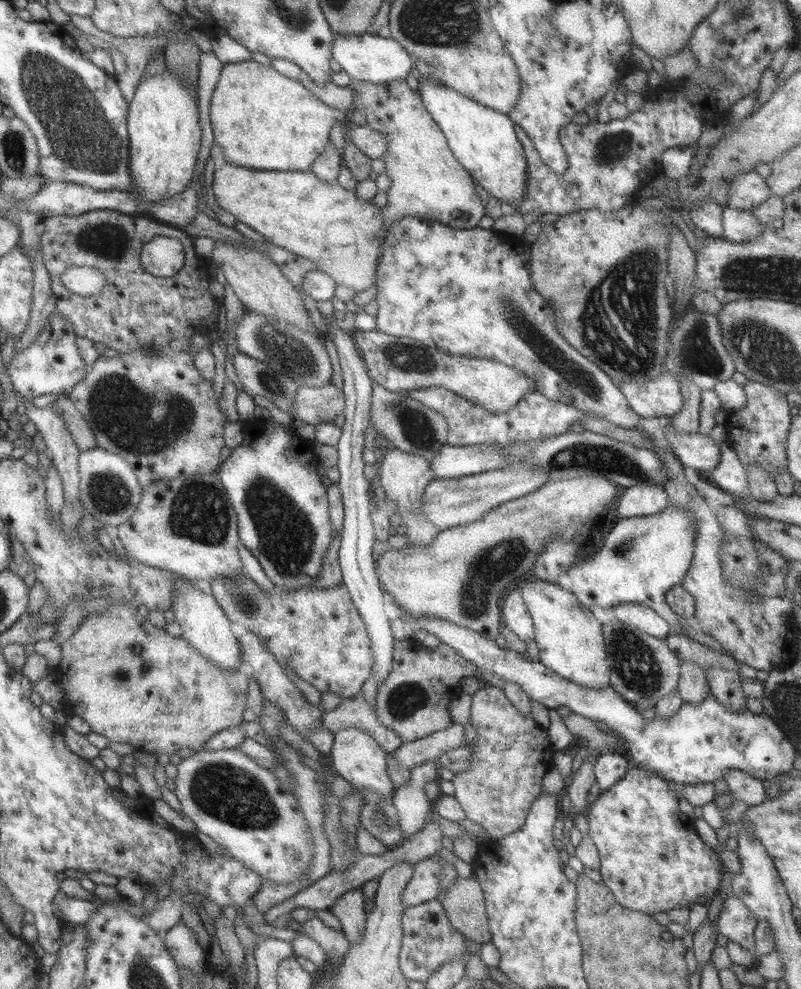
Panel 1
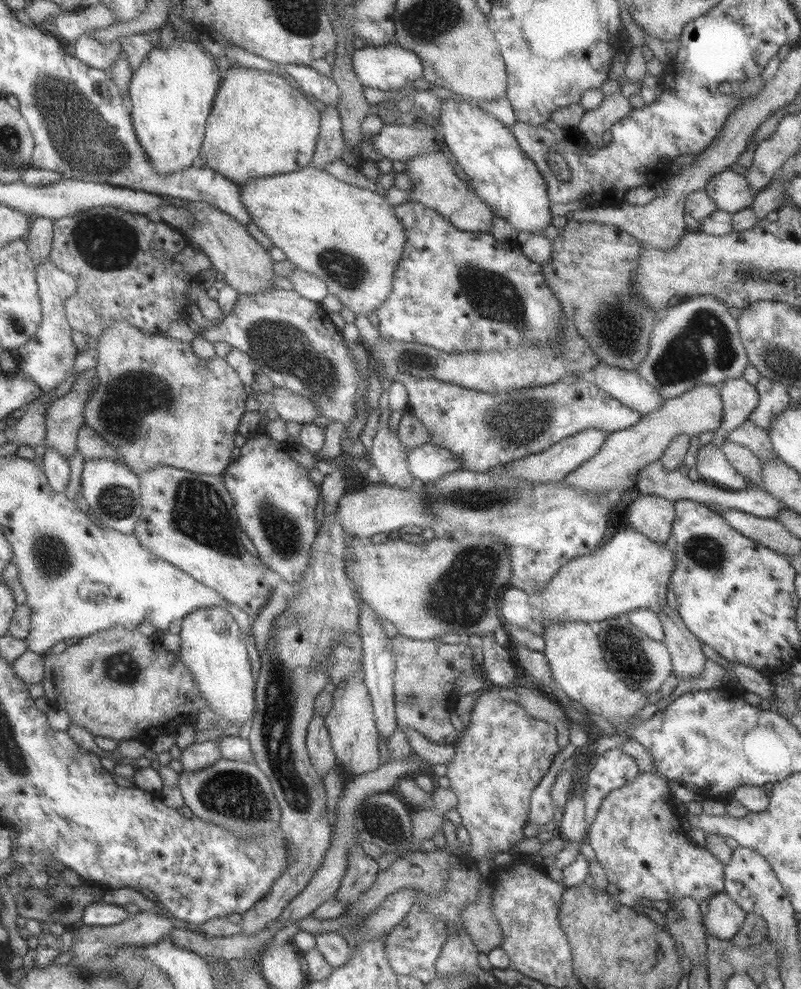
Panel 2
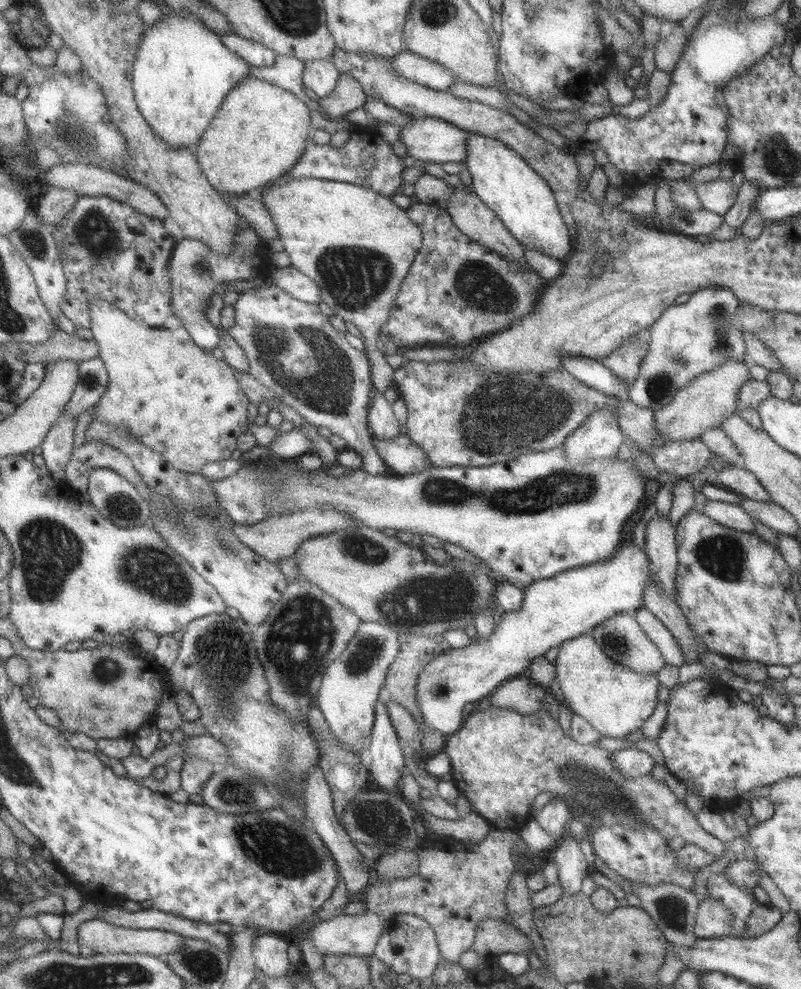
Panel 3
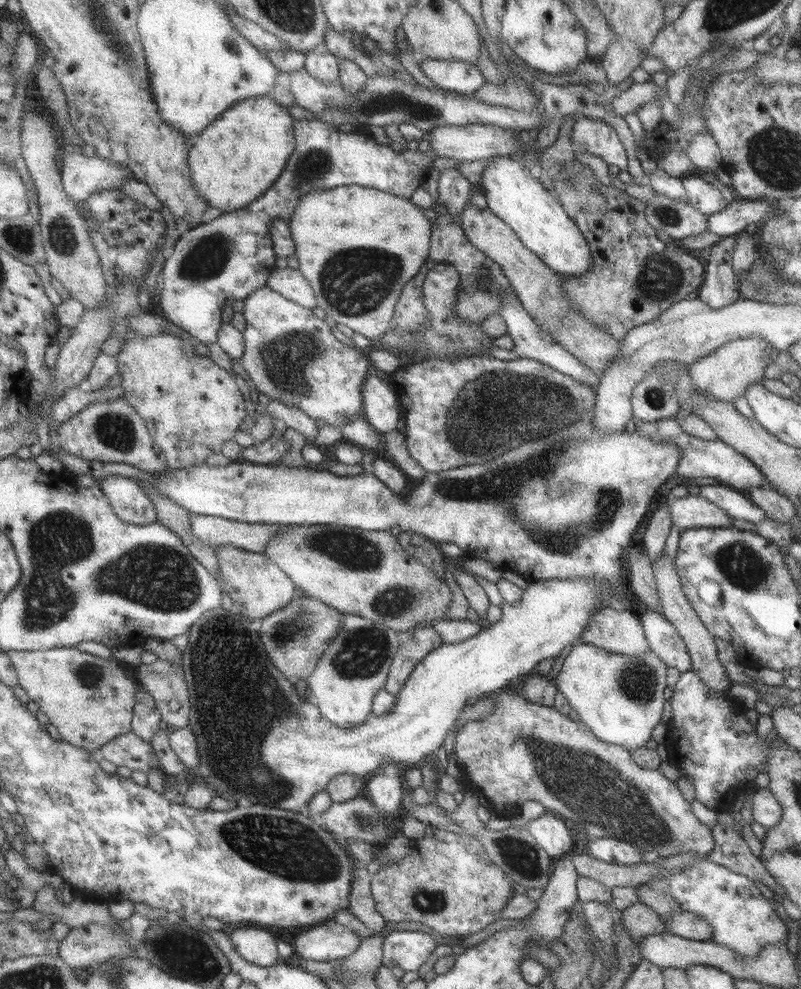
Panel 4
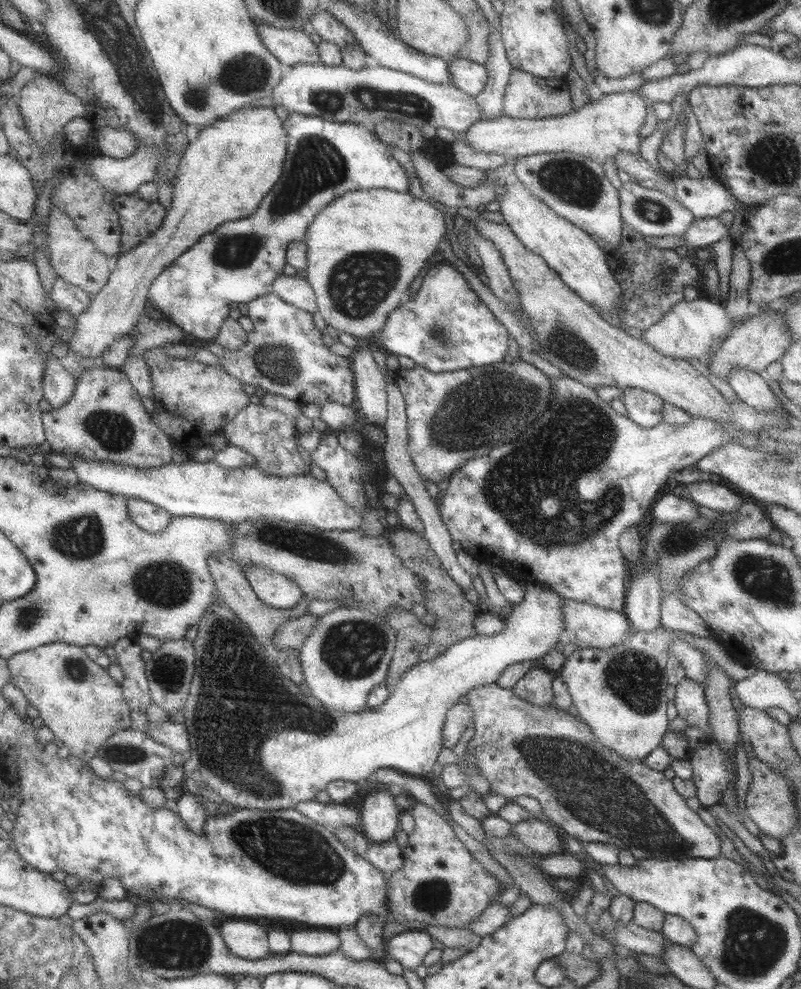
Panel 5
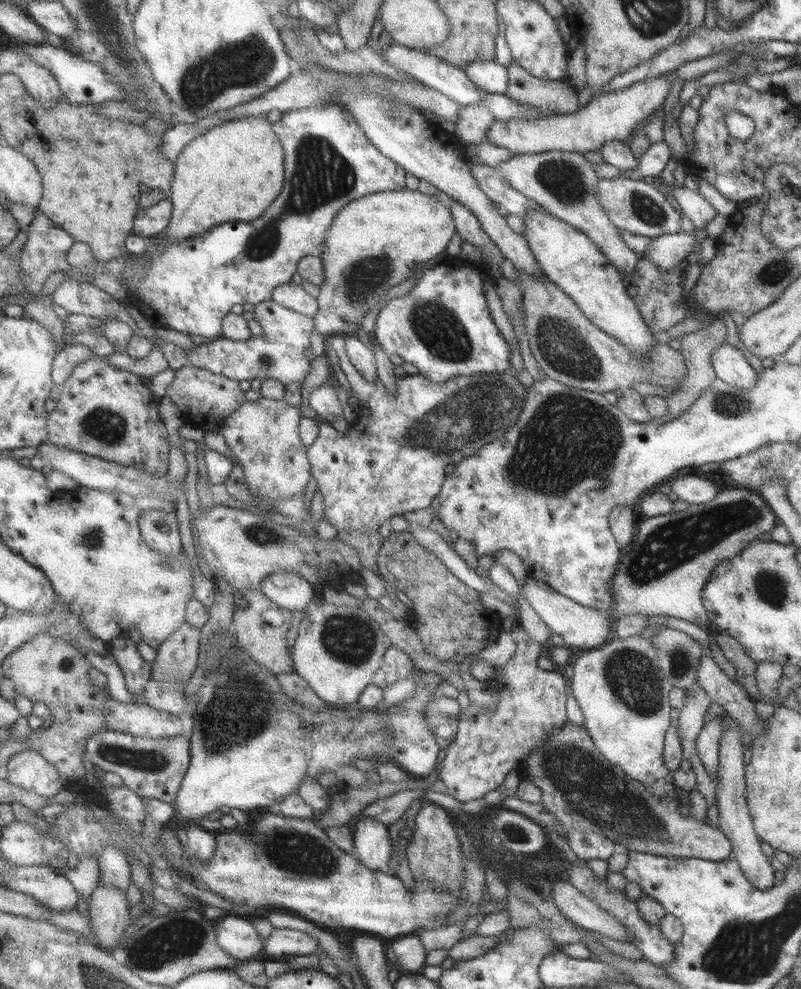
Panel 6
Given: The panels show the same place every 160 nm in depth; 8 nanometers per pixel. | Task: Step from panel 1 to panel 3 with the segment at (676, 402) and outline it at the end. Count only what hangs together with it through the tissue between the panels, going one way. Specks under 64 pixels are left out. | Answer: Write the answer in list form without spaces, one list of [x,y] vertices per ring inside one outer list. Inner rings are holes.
[[[561,356],[561,369],[571,374],[581,384],[594,388],[607,396],[627,393],[630,384],[622,383],[603,364],[585,356]]]

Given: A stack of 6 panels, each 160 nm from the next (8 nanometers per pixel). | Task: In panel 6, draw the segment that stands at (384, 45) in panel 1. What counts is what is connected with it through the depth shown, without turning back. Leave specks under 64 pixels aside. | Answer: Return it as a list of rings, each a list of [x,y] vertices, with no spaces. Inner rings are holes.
[[[476,60],[462,68],[467,78],[485,92],[504,94],[507,88],[506,67],[493,61]]]

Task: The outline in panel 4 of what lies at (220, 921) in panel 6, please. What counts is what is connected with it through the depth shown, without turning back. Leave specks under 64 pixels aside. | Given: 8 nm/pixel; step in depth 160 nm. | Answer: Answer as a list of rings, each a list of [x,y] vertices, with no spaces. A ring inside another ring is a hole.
[[[239,926],[229,934],[229,938],[237,954],[251,964],[267,967],[281,961],[275,938],[266,929]]]

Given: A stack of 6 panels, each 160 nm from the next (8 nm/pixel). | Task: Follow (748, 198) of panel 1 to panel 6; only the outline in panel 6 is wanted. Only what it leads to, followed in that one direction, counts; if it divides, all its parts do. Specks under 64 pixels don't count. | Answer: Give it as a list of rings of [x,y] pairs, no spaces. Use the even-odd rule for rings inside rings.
[[[663,183],[666,192],[675,198],[681,213],[685,214],[694,228],[703,229],[717,213],[716,210],[697,192],[679,185],[666,185]]]

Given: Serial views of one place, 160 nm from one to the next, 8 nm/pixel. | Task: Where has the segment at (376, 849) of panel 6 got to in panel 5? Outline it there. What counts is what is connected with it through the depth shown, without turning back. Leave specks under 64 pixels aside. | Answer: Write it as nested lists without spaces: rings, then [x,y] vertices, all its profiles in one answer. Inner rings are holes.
[[[377,785],[369,790],[369,794],[363,798],[360,809],[359,831],[365,835],[371,844],[379,844],[392,840],[399,826],[399,815],[401,808],[395,805],[393,795],[388,792],[385,786]]]

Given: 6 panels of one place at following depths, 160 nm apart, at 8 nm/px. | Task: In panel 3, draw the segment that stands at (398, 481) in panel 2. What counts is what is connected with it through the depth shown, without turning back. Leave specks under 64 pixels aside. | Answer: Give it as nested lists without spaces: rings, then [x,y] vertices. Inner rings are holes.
[[[373,391],[367,411],[368,430],[372,438],[393,440],[399,435],[399,423],[391,411],[391,405],[380,392]]]

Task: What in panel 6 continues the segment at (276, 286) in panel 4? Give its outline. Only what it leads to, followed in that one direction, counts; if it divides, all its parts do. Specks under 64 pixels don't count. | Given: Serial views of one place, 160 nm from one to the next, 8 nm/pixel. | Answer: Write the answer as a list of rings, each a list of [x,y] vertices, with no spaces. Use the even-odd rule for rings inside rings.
[[[291,280],[279,283],[279,286],[273,290],[270,300],[291,310],[291,312],[301,313],[309,318],[317,313],[316,299],[309,296],[300,285],[293,283]]]

